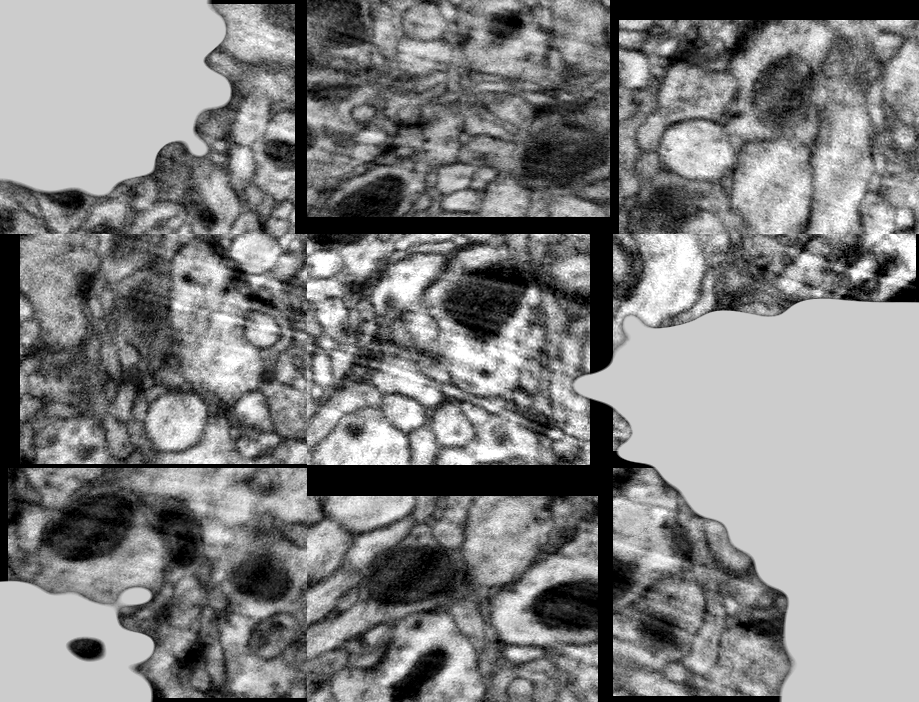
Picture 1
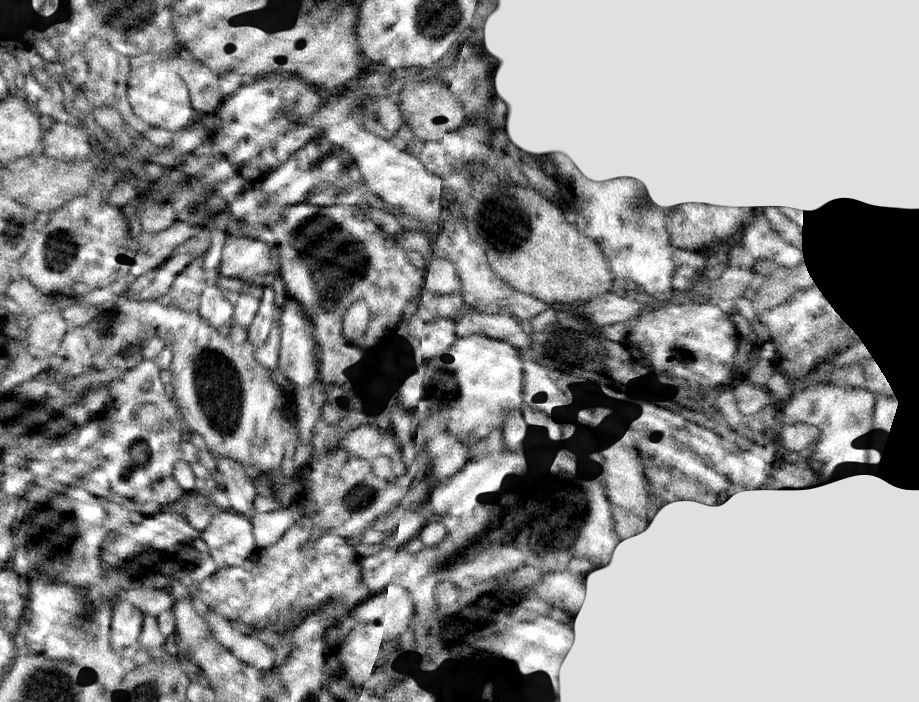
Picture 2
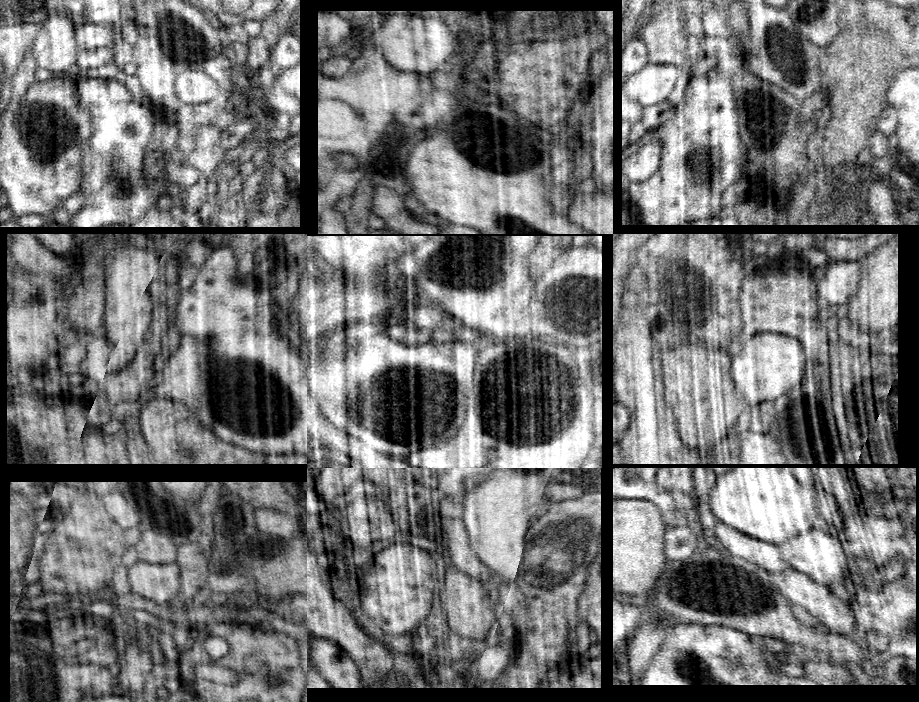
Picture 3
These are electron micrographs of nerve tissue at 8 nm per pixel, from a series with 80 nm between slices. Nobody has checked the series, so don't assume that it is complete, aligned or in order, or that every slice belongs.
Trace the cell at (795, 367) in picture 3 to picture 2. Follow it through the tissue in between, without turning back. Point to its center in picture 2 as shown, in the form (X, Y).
(159, 96)

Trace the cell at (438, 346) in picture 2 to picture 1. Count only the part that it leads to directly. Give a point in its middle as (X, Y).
(404, 413)

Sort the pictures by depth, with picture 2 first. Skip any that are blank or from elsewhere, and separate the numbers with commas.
2, 1, 3

